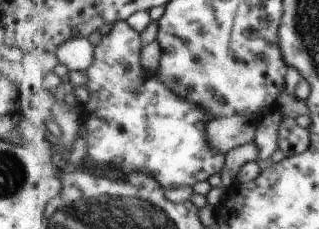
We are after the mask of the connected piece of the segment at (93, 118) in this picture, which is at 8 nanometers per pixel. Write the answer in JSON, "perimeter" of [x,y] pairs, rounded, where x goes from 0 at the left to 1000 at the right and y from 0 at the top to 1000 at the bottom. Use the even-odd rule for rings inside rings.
{"perimeter":[[[367,92],[345,144],[317,166],[295,218],[295,266],[273,323],[279,437],[251,472],[254,533],[226,555],[229,572],[260,581],[276,603],[276,681],[298,742],[342,721],[367,721],[382,760],[417,751],[480,764],[514,812],[611,812],[624,786],[655,786],[668,760],[696,751],[712,716],[708,681],[655,638],[646,541],[661,511],[614,450],[571,432],[498,341],[492,310],[473,314],[442,279],[442,148],[411,122],[395,92]]]}

